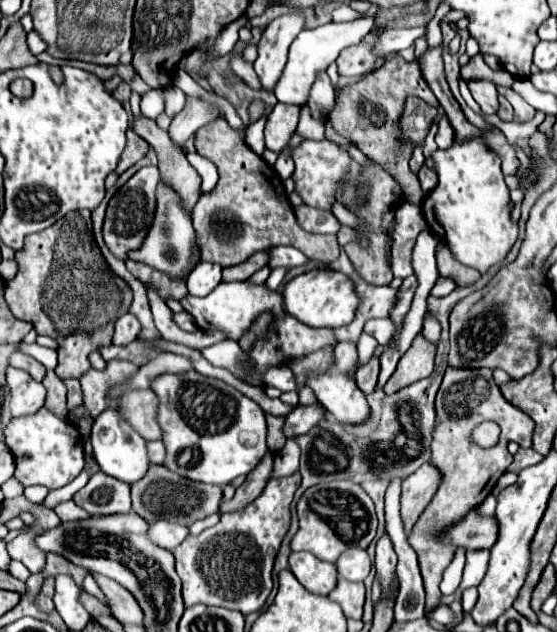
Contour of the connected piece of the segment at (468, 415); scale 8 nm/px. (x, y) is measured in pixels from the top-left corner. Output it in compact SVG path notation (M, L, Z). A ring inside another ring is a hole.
M447 366L443 384L437 392L435 410L437 410L437 426L433 430L433 442L431 442L431 464L441 472L443 480L433 500L419 516L417 524L409 534L409 544L419 556L419 566L427 592L427 610L425 610L427 614L433 612L437 606L441 606L443 594L439 590L439 582L443 578L445 568L451 564L455 556L455 544L445 542L447 532L453 526L457 526L471 510L483 504L483 500L491 494L501 474L513 462L513 456L507 450L509 440L515 440L519 446L529 448L535 430L535 422L521 408L505 400L489 368L471 370L471 368ZM487 420L499 424L501 436L495 446L481 448L473 442L471 434L477 424Z

